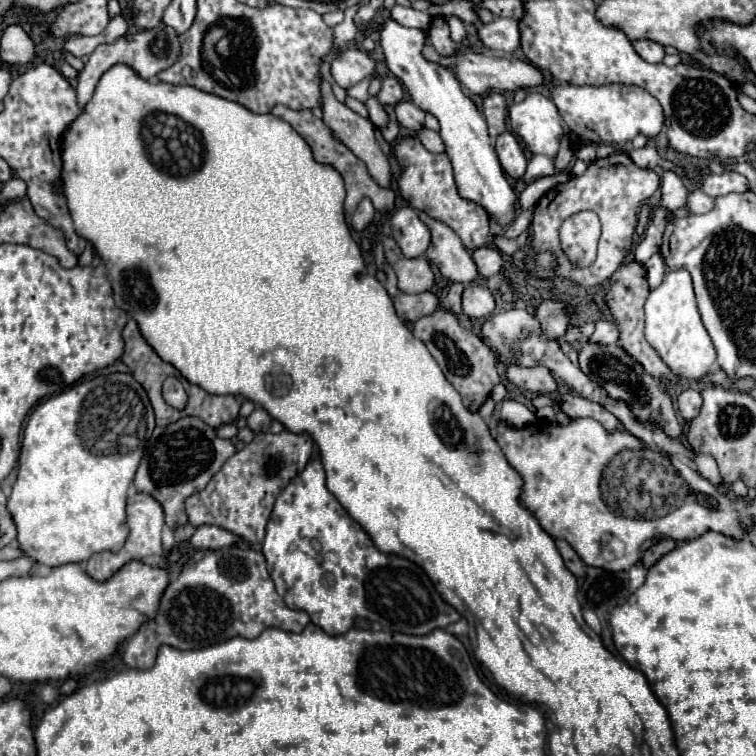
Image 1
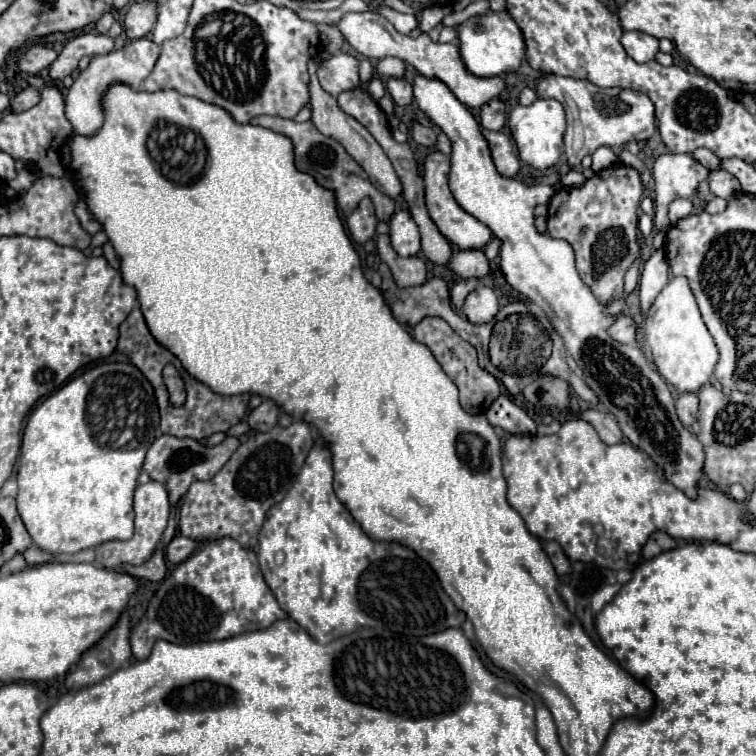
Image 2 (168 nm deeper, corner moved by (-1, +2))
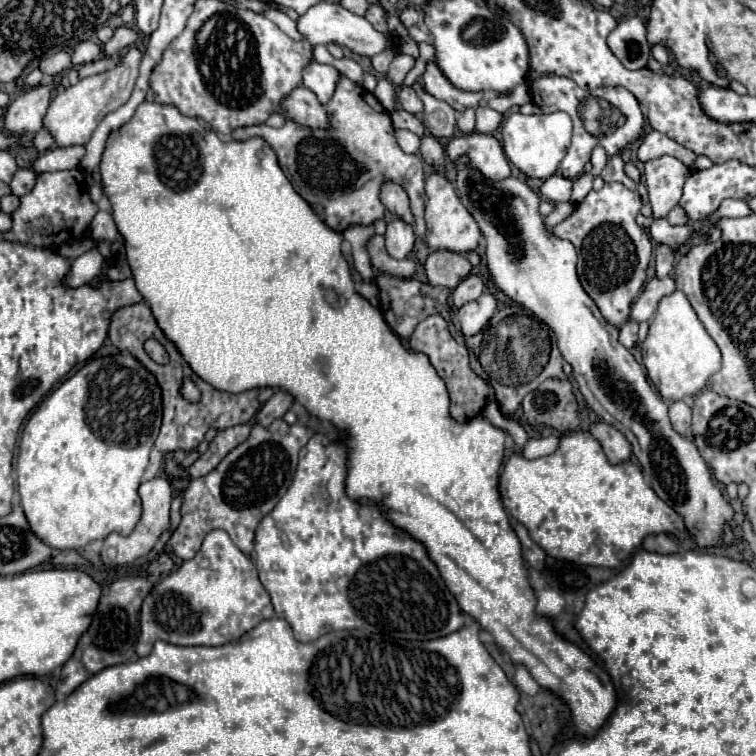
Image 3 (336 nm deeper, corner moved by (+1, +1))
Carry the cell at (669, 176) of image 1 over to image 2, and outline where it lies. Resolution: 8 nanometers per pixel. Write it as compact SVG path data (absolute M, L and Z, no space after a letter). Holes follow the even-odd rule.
M680 199L680 201L672 201L670 205L670 221L676 223L678 219L684 219L692 213L692 201L690 199Z

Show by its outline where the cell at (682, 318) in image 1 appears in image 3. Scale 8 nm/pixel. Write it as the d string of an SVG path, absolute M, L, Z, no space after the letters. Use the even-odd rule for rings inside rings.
M680 290L664 296L658 302L656 316L650 320L650 330L642 348L642 360L648 370L648 378L664 400L682 400L700 392L708 378L720 370L720 350L704 330L686 294Z

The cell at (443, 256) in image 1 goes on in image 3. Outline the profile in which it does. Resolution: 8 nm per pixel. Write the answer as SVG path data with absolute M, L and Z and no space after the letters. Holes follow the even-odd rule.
M346 76L340 78L334 96L326 104L326 110L328 110L330 124L332 124L330 130L314 132L314 130L308 130L306 126L298 126L296 122L288 120L282 128L272 128L272 126L266 126L266 124L242 126L242 128L236 128L232 132L232 138L234 140L246 140L246 138L252 138L252 136L262 136L276 150L280 166L284 168L284 172L288 170L288 176L290 176L290 182L292 182L294 190L302 198L312 202L312 204L344 196L344 194L348 194L348 192L352 192L356 188L362 188L368 180L390 178L392 182L400 184L408 192L408 196L410 196L410 210L414 214L414 232L416 232L418 238L424 238L426 224L422 220L424 218L424 170L422 170L422 158L418 158L416 154L402 152L402 148L398 146L398 142L394 138L394 128L392 128L388 110L384 110L384 106L376 100L376 96L372 92L360 88L356 82L352 82Z

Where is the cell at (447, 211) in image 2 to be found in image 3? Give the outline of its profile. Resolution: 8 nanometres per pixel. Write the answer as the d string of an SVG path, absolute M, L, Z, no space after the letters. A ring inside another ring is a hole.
M432 172L426 178L426 226L428 226L426 244L434 250L444 248L444 250L466 254L476 250L478 242L482 240L482 232L474 222L474 216L466 210L466 206L462 206L452 182L440 172Z

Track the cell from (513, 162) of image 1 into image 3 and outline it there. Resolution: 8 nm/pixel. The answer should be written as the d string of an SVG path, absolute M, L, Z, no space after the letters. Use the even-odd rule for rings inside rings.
M472 132L468 136L452 136L446 144L446 154L454 162L460 154L470 154L472 168L478 168L490 180L504 180L510 176L510 164L500 142L490 134Z

